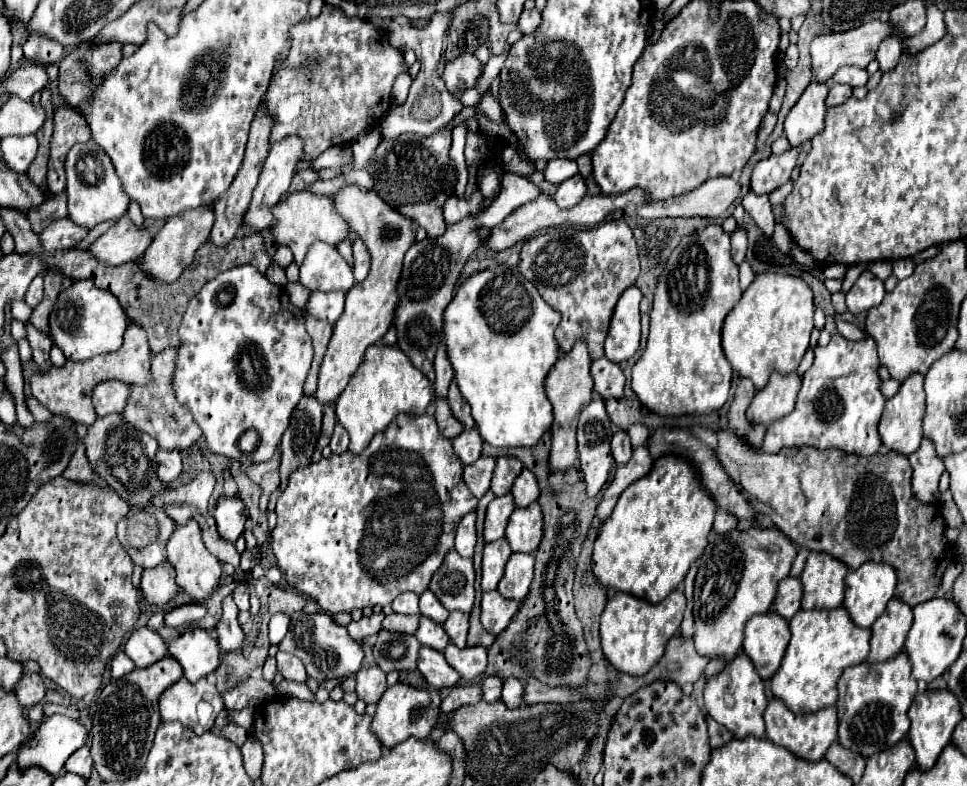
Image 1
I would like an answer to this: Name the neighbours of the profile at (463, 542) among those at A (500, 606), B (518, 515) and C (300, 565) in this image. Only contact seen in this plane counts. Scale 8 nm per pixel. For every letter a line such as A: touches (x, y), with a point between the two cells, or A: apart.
A: apart
B: apart
C: touches (456, 526)

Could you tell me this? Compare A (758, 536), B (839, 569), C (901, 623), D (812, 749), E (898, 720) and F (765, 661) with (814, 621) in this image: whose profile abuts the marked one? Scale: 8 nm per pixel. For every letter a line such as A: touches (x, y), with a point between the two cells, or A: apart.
A: apart
B: touches (821, 608)
C: touches (869, 644)
D: touches (800, 712)
E: touches (840, 676)
F: touches (784, 651)

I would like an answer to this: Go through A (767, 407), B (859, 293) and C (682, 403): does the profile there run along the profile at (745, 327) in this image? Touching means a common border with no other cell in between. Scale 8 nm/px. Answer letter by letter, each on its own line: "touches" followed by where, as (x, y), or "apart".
A: touches (771, 374)
B: apart
C: touches (721, 335)

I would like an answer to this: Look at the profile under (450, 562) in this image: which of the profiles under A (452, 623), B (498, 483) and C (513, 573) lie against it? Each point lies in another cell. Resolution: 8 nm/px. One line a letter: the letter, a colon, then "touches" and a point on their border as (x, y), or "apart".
A: touches (460, 610)
B: apart
C: apart

